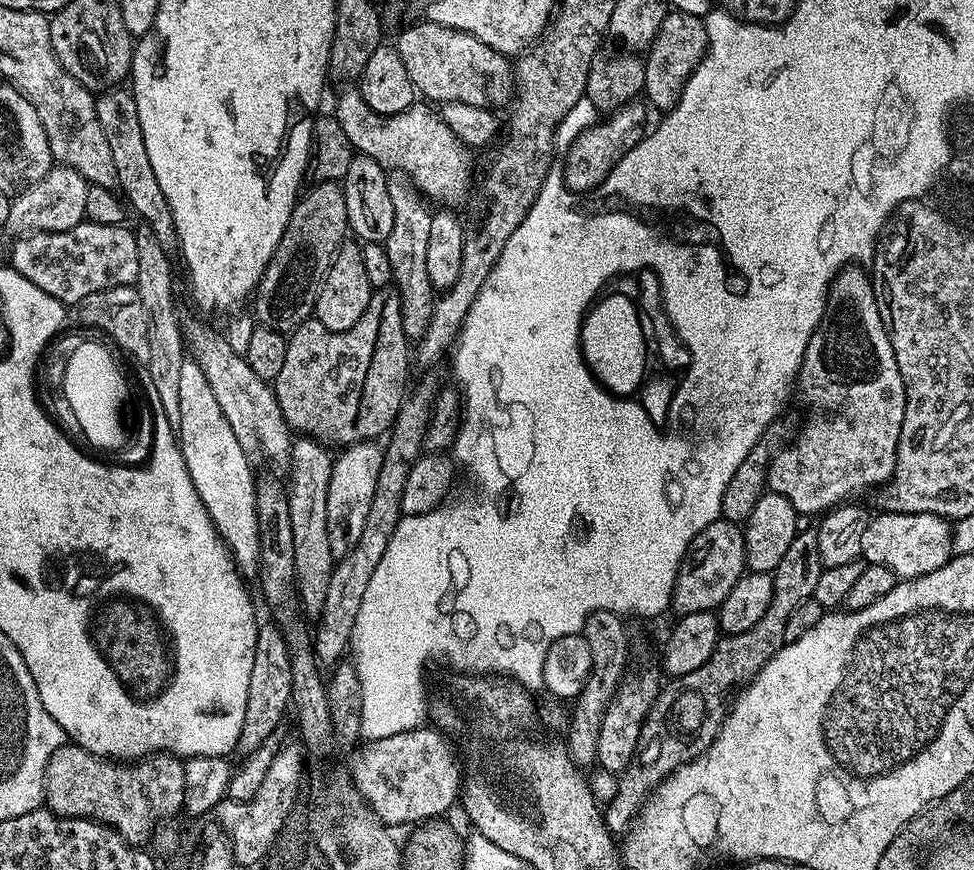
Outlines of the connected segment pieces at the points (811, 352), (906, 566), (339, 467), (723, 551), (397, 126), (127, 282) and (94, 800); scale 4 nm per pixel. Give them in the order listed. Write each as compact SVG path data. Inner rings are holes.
M859 267L844 268L832 281L824 316L814 330L802 358L798 392L809 396L808 404L812 409L808 412L808 425L801 430L800 437L789 448L784 448L777 456L771 457L768 466L768 488L782 494L782 498L790 501L798 514L824 514L853 498L860 498L856 496L871 488L879 489L887 485L892 479L892 471L896 469L896 451L906 406L906 390L902 374L898 370L898 358L894 354L881 301L880 304L876 301L876 292L872 289L867 274L856 268Z
M881 511L879 515L869 519L866 534L862 534L860 555L868 564L886 566L900 580L913 580L938 570L952 559L954 528L944 517L886 511Z
M376 442L350 444L343 449L341 456L335 457L330 474L330 490L326 494L326 518L330 534L332 555L337 558L349 556L358 546L358 538L362 538L362 529L366 527L366 514L370 514L370 502L374 502L374 490L378 486L378 474L382 470L384 448Z
M715 520L688 548L682 566L678 570L676 585L672 591L671 607L677 608L680 616L695 612L710 612L719 609L720 604L734 590L738 578L746 571L746 546L744 529L731 520Z
M352 86L337 98L334 115L359 155L374 158L385 169L398 168L394 170L399 170L411 179L429 201L437 200L440 206L456 206L452 204L460 204L464 199L467 201L473 191L474 152L454 134L439 111L431 112L427 107L431 108L427 103L417 102L405 112L383 116L370 110L359 87Z
M85 222L61 232L29 232L17 240L11 267L65 306L74 306L98 290L135 285L138 278L136 232L124 224Z
M65 742L44 771L44 804L48 811L57 816L97 820L133 846L147 845L152 831L153 836L157 831L156 824L183 809L185 794L184 760L166 752L149 754L127 764L96 756L75 742Z

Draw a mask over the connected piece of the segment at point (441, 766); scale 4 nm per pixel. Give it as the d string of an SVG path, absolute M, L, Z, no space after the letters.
M432 726L367 741L363 745L365 748L357 754L356 761L350 764L364 803L389 826L416 826L443 817L440 815L462 796L460 764L456 761L451 743L453 741L445 733Z

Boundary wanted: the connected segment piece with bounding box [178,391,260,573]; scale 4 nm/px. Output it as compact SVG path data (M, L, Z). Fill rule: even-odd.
M205 391L203 395L197 400L191 400L188 394L182 396L178 443L184 455L190 478L214 522L214 526L220 532L225 544L228 545L232 559L245 573L255 573L260 563L260 522L256 509L257 477L252 476L252 468L248 465L251 464L250 457L244 453L242 446L238 446L238 438L234 438L234 430L230 430L230 422L226 422L226 414L222 414L222 406L218 406L212 392Z

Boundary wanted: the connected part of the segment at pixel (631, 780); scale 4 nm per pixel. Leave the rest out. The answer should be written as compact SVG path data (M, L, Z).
M801 531L790 542L790 550L786 550L786 558L778 562L772 576L774 582L774 598L766 608L758 626L750 626L742 634L733 636L721 635L716 643L714 654L698 666L698 670L690 670L690 674L673 676L661 687L656 696L650 714L644 719L644 725L638 738L636 757L628 764L625 772L619 773L618 794L603 809L604 824L612 834L624 834L630 825L639 817L645 800L667 776L676 769L697 760L714 742L730 711L734 697L748 684L784 648L786 638L786 621L802 602L812 599L818 586L818 578L825 567L820 563L820 551L816 545L816 533Z

